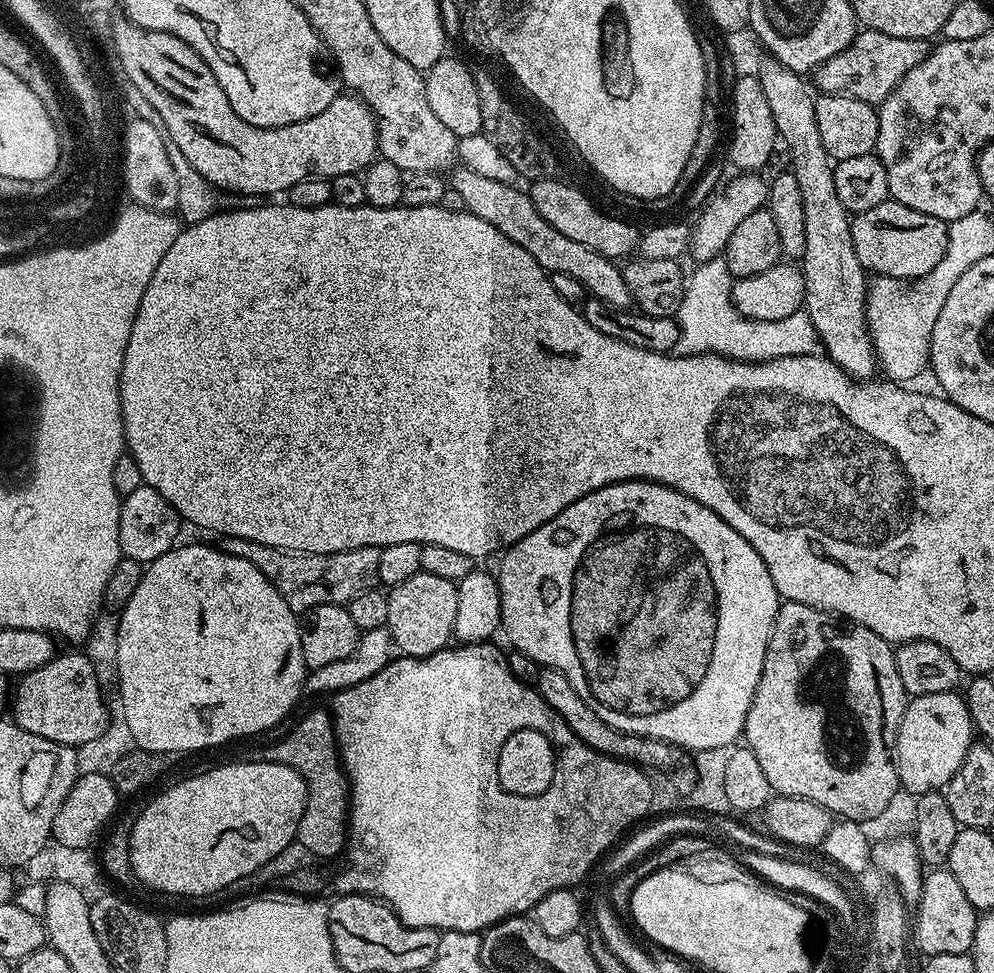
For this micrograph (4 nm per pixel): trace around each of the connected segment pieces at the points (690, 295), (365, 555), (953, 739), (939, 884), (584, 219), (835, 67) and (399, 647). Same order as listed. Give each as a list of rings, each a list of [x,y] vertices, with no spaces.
[[[722,256],[701,261],[696,270],[689,273],[685,279],[683,296],[674,313],[680,328],[680,340],[675,351],[686,356],[727,356],[729,360],[743,360],[745,362],[759,362],[762,360],[777,360],[791,356],[815,356],[821,351],[822,345],[814,324],[810,322],[807,312],[801,310],[790,314],[787,318],[766,322],[764,319],[746,318],[737,311],[732,300],[732,286],[734,278]]]
[[[237,536],[227,537],[223,551],[246,558],[246,562],[258,566],[262,574],[286,598],[286,606],[297,614],[307,614],[319,604],[342,604],[347,606],[358,594],[377,587],[379,548],[355,548],[345,552],[331,552],[314,556],[307,552],[285,552],[283,548],[271,548],[262,542],[250,542]]]
[[[959,691],[913,696],[905,703],[902,722],[898,726],[894,759],[901,789],[913,797],[924,792],[947,788],[950,778],[962,766],[966,750],[974,742],[974,725],[967,699]]]
[[[941,866],[929,871],[922,882],[919,900],[914,904],[914,944],[924,951],[925,957],[937,956],[938,954],[968,954],[972,951],[974,942],[974,930],[978,913],[974,906],[970,906],[970,898],[962,891],[958,878],[948,871],[947,867]]]
[[[560,178],[535,181],[531,185],[530,195],[538,214],[542,214],[542,218],[546,218],[546,222],[550,222],[550,226],[554,226],[558,234],[566,234],[566,238],[574,238],[574,242],[582,242],[582,246],[590,246],[590,250],[609,258],[628,258],[637,251],[642,235],[641,229],[638,230],[624,220],[615,220],[614,217],[599,212],[578,189],[563,184]]]
[[[873,28],[860,30],[846,50],[834,54],[834,58],[826,58],[826,62],[816,69],[814,84],[823,95],[849,96],[878,106],[896,89],[898,82],[902,82],[902,78],[914,70],[914,66],[928,57],[929,51],[930,44],[926,40],[893,38]]]
[[[419,571],[388,592],[390,614],[386,625],[397,653],[405,656],[432,656],[449,647],[454,617],[458,610],[457,581]]]

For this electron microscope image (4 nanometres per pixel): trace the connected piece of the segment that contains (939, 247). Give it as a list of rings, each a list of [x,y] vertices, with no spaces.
[[[889,198],[874,206],[874,210],[855,213],[851,222],[854,254],[858,254],[858,262],[863,266],[865,273],[911,282],[930,274],[946,254],[949,225],[930,214],[922,214],[910,206],[902,206],[902,202],[897,200]]]

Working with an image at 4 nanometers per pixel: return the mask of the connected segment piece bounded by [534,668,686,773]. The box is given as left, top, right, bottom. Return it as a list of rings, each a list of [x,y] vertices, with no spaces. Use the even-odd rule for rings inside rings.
[[[541,668],[540,675],[534,681],[534,687],[542,699],[564,719],[566,726],[570,726],[570,730],[574,730],[574,734],[586,746],[607,756],[616,756],[619,760],[629,760],[631,764],[638,764],[641,768],[651,770],[653,773],[672,772],[675,768],[683,766],[686,752],[676,744],[667,744],[665,740],[655,740],[649,736],[632,736],[629,732],[623,732],[602,722],[602,718],[598,718],[598,714],[594,714],[594,710],[590,710],[590,706],[586,706],[582,698],[578,698],[566,674],[553,668]]]

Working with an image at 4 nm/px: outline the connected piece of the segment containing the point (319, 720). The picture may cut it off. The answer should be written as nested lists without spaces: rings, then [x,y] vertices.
[[[327,711],[308,712],[277,744],[269,746],[262,752],[263,759],[275,764],[285,764],[294,770],[306,782],[308,787],[308,801],[304,807],[304,813],[300,819],[300,825],[296,831],[296,840],[306,850],[310,850],[313,857],[336,856],[345,851],[346,841],[350,835],[350,785],[344,770],[344,765],[340,762],[340,750],[336,746],[336,731],[332,729],[332,718]]]

